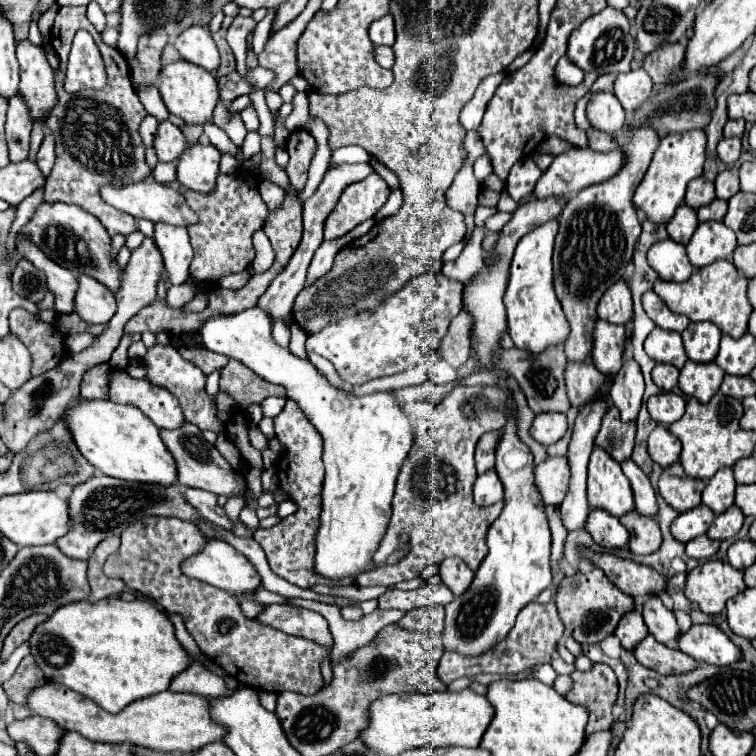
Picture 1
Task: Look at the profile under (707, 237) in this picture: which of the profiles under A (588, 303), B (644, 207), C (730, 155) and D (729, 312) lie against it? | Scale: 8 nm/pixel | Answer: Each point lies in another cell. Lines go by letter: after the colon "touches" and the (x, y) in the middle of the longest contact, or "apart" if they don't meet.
A: apart
B: apart
C: apart
D: touches (713, 262)

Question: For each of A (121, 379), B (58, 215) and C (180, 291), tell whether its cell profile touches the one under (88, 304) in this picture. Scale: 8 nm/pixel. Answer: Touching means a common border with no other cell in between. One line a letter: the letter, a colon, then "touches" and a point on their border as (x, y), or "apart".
A: apart
B: touches (98, 280)
C: apart

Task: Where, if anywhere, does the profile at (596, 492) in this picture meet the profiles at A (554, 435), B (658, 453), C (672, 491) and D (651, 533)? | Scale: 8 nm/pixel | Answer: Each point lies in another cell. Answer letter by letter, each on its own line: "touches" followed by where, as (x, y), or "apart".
A: apart
B: apart
C: apart
D: touches (626, 514)

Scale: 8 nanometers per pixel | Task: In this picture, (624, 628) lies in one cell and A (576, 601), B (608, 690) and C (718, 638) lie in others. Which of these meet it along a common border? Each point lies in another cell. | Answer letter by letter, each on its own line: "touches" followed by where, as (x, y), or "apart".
A: touches (621, 617)
B: apart
C: apart

